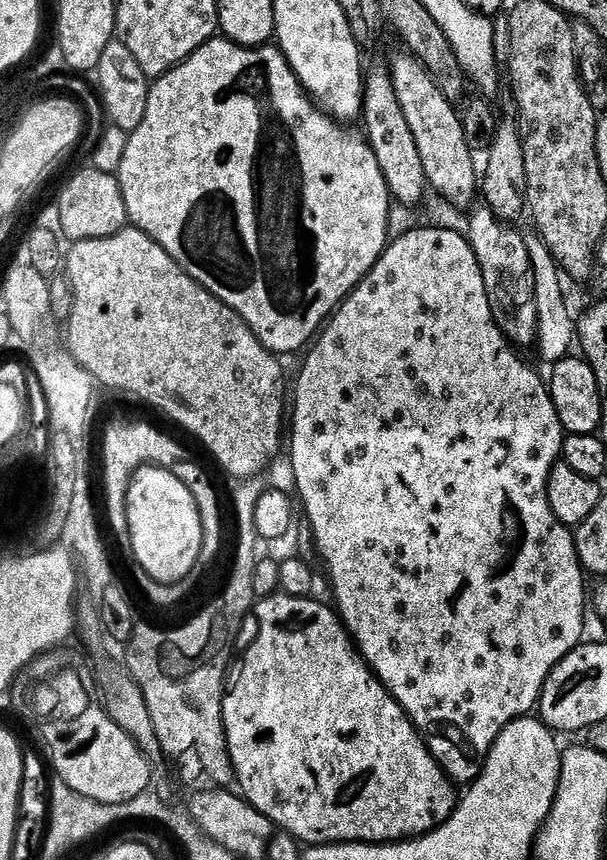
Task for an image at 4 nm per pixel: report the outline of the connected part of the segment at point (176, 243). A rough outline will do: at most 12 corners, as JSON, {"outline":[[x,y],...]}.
{"outline":[[276,46],[151,85],[129,221],[273,353],[390,243],[371,144]]}

